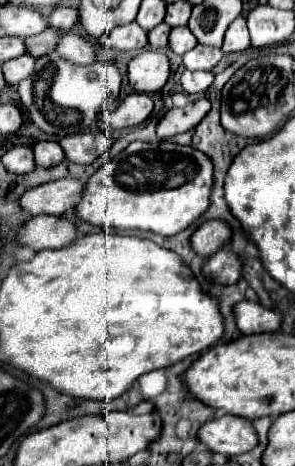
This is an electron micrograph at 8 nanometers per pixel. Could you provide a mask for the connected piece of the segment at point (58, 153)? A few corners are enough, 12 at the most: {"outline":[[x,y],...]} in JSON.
{"outline":[[56,141],[36,143],[36,165],[52,167],[66,159]]}

